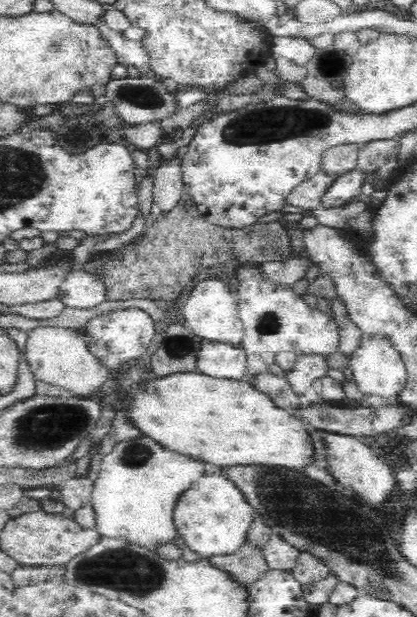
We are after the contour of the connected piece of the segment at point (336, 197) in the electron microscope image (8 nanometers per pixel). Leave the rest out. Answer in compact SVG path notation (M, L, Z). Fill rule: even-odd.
M347 172L343 177L335 181L335 185L329 187L323 200L320 201L320 207L331 209L347 205L349 201L356 199L361 194L361 188L364 185L364 175L359 172Z

